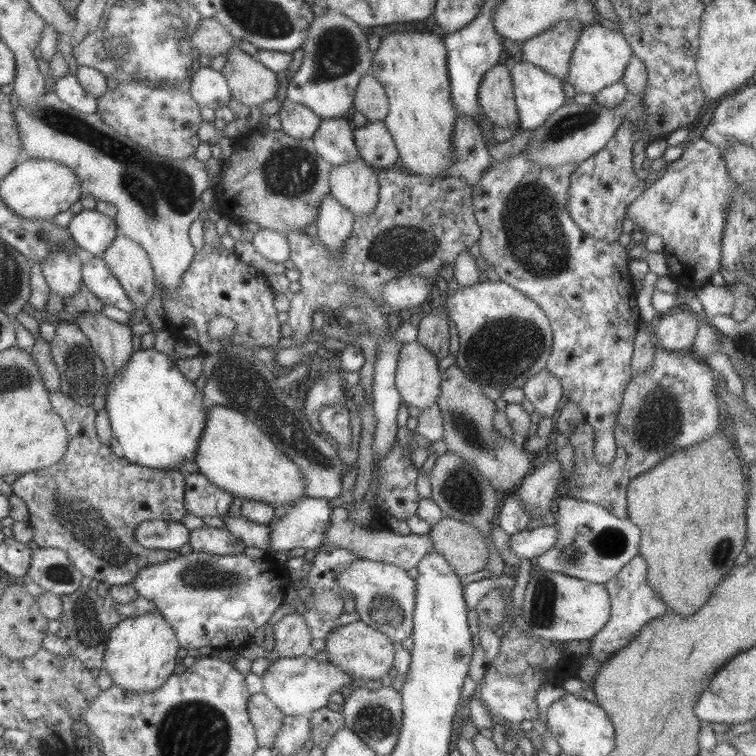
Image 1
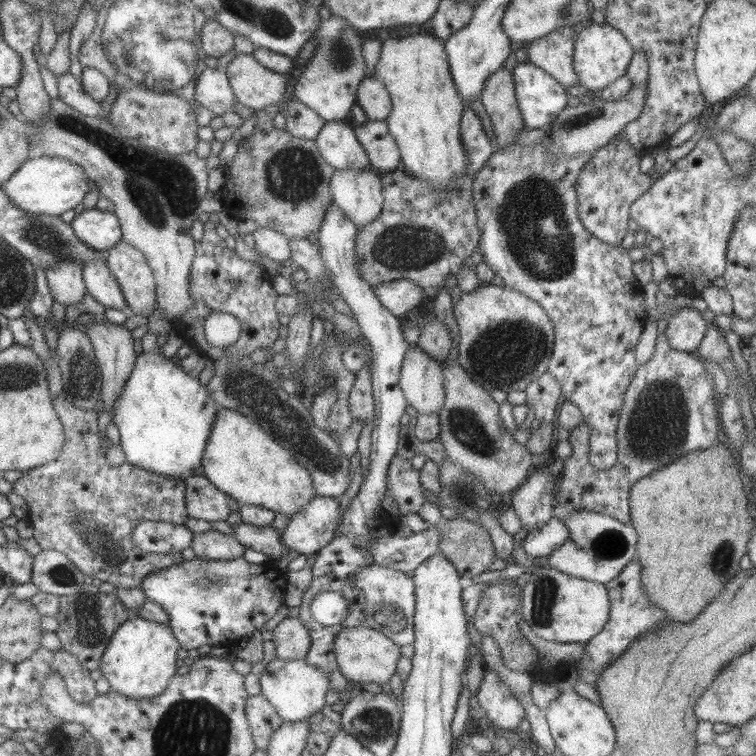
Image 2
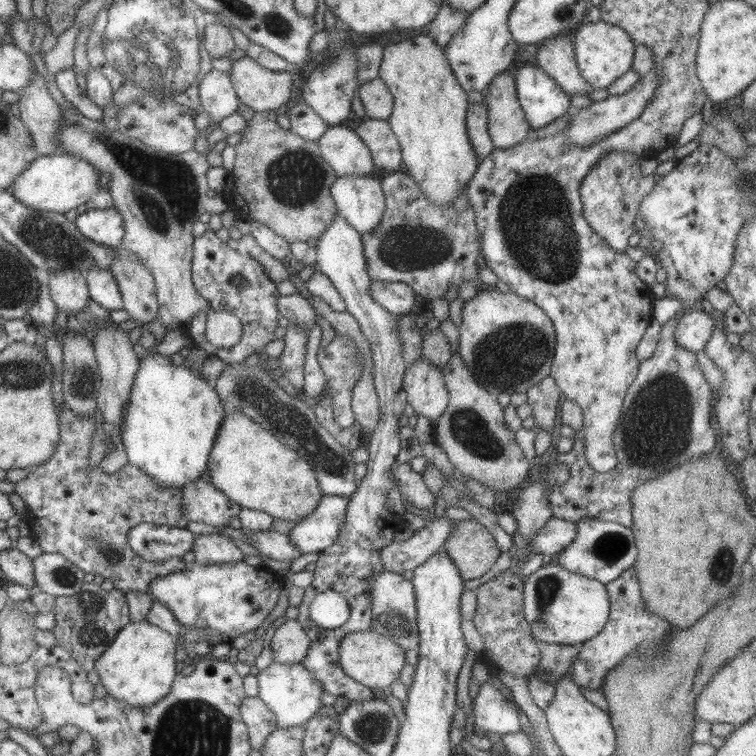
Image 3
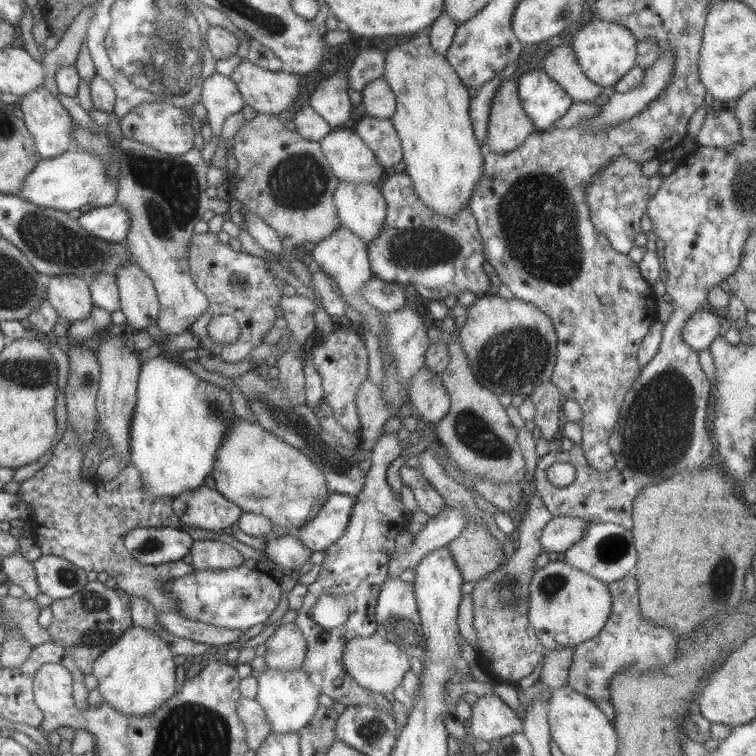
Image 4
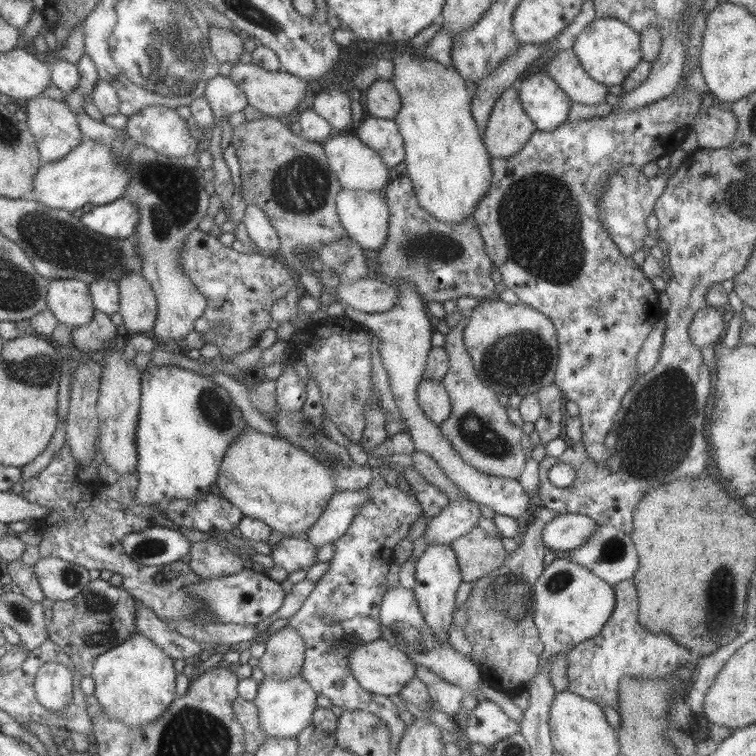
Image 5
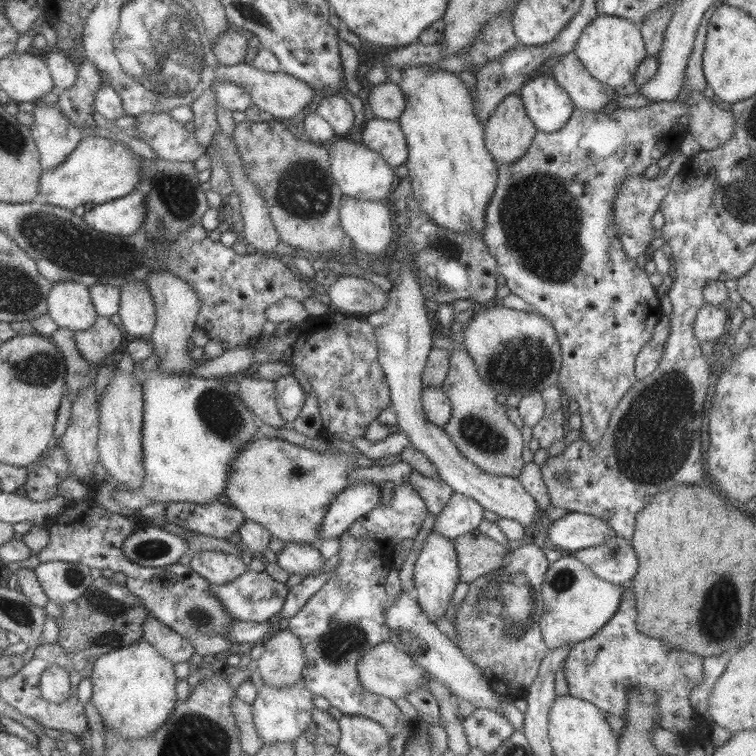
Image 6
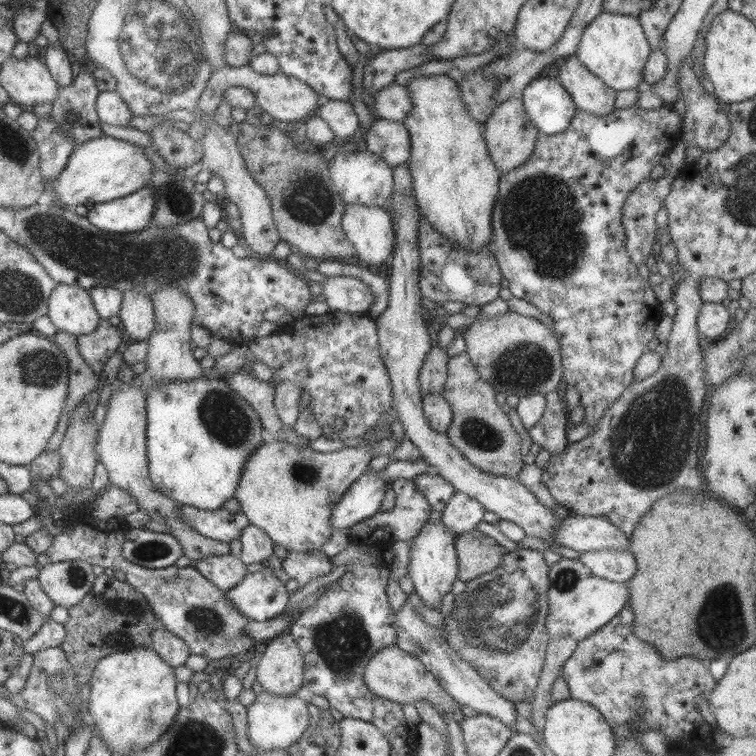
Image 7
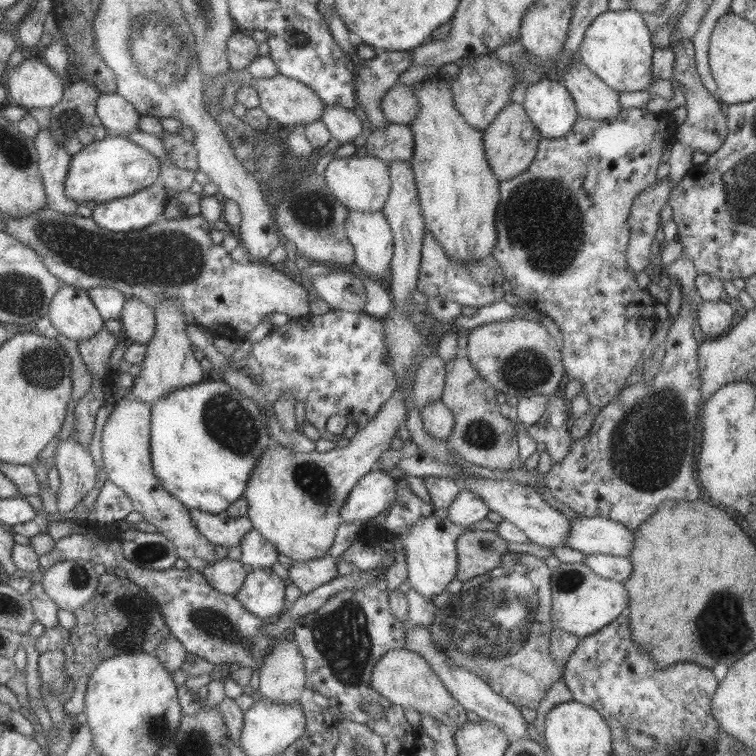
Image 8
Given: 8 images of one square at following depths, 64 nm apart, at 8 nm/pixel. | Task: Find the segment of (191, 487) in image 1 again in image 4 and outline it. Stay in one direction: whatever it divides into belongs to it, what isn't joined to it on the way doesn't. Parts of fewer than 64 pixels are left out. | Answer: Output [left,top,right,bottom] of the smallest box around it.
[171,484,242,532]

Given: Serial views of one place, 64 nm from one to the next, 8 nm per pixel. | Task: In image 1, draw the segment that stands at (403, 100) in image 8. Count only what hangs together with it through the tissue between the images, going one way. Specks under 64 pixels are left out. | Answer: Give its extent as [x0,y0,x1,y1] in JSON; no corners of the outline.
[352,75,387,122]

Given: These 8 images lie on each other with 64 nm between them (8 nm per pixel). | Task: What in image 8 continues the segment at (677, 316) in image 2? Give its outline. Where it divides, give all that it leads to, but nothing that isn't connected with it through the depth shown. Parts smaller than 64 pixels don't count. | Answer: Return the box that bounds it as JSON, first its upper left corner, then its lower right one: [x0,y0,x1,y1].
[697,299,736,339]

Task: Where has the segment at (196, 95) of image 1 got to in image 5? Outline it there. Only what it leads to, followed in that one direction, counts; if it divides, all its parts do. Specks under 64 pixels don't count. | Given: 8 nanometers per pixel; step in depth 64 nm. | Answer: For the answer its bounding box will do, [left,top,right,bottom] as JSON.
[203,75,247,145]

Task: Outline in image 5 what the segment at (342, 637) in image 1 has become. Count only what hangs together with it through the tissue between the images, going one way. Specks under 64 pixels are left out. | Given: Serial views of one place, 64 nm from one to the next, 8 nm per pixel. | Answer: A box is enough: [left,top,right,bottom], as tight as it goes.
[347,637,415,695]

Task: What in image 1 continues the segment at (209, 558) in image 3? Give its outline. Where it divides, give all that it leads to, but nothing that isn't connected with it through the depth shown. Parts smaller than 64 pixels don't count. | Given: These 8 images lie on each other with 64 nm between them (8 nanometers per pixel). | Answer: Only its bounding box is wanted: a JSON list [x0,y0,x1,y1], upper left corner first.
[189,525,245,556]

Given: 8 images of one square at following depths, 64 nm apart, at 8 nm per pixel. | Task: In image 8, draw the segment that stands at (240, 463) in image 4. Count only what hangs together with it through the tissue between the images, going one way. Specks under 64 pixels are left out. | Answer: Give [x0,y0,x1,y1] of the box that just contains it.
[241,388,409,563]

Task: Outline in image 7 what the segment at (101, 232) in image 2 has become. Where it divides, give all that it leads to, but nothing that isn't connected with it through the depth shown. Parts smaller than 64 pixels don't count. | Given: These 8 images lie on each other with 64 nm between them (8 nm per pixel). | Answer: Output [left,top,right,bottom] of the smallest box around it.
[85,187,155,233]

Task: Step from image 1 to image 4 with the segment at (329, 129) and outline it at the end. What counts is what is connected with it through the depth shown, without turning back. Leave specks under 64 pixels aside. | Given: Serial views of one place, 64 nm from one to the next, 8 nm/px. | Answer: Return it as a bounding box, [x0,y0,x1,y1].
[318,128,388,185]

